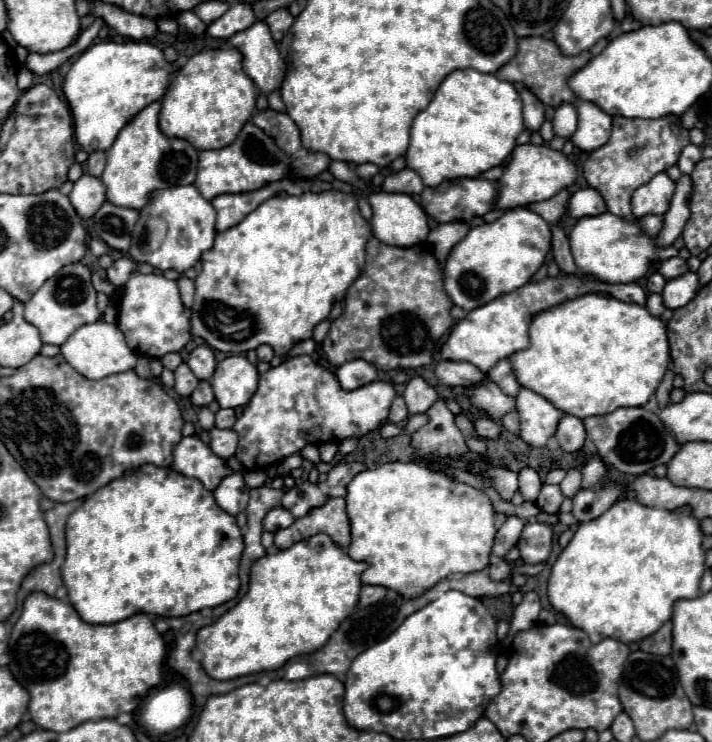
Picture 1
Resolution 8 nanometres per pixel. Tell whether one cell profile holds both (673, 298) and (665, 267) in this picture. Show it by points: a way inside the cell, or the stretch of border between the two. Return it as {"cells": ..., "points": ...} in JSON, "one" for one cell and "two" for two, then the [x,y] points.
{"cells":"two","points":[[668,280],[675,279],[675,277],[680,277],[681,275],[688,273],[690,270]]}

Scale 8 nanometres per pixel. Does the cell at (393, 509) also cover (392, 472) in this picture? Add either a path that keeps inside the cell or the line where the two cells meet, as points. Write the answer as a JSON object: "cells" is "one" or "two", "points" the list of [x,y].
{"cells":"one","points":[[398,491]]}

